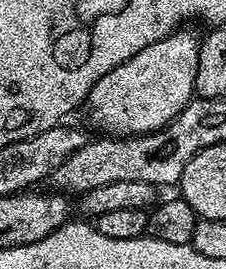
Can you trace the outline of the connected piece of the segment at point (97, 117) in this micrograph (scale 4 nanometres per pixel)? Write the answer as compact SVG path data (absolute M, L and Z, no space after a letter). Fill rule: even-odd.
M190 29L173 31L168 37L140 49L136 57L128 57L112 73L104 73L96 85L88 93L84 104L84 111L90 114L90 123L99 127L99 132L110 137L129 137L132 135L147 135L153 131L159 131L164 125L168 125L179 115L191 99L195 98L194 82L196 81L196 65L198 64L199 36L193 35Z

